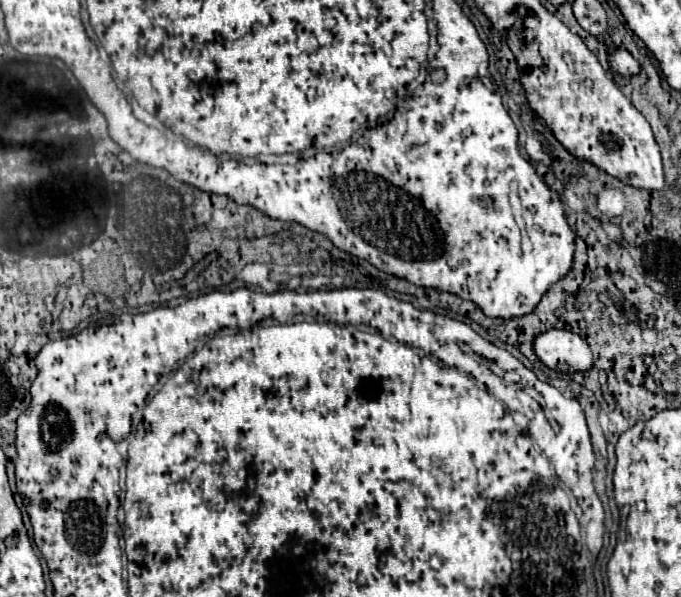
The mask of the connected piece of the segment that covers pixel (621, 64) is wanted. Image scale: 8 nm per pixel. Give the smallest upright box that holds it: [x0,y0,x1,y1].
[609,48,641,77]

